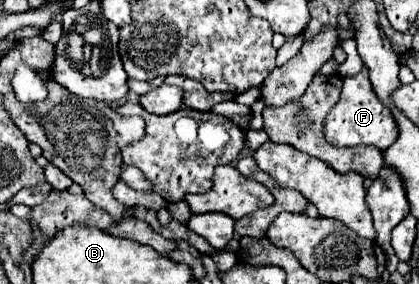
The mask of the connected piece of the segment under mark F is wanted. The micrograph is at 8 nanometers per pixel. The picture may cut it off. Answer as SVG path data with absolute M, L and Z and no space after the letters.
M363 69L355 77L343 79L341 99L335 103L331 113L325 119L325 139L333 147L353 147L353 145L375 145L377 149L385 151L389 145L395 143L399 135L395 117L391 109L381 105L379 97L373 93L373 85L369 81L369 71Z

